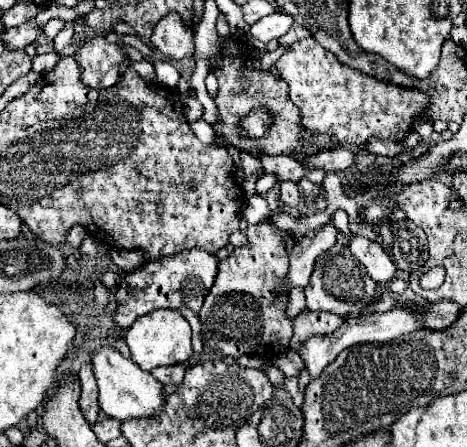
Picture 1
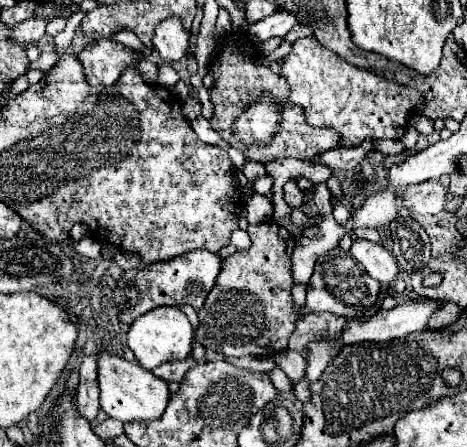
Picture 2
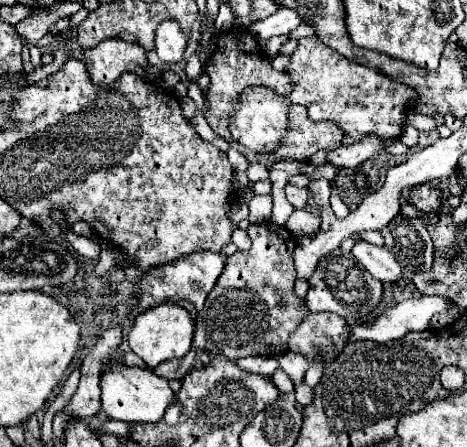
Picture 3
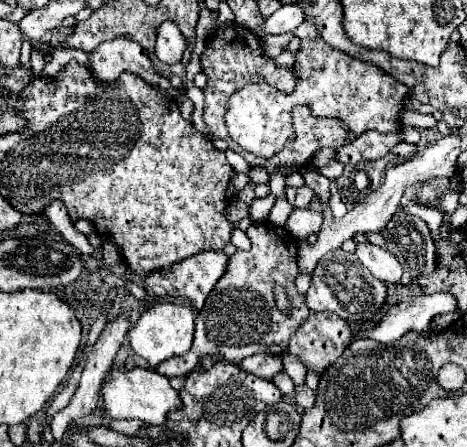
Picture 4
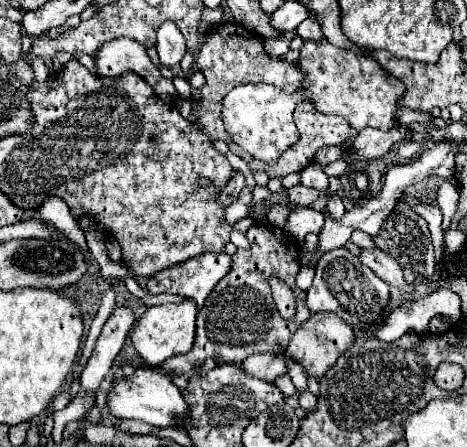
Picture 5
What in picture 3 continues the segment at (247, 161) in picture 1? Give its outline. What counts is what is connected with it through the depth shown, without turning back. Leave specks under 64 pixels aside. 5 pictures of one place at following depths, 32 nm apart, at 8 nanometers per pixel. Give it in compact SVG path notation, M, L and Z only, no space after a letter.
M250 164L248 170L246 170L246 174L248 174L250 182L260 182L260 180L268 178L268 170L262 164Z

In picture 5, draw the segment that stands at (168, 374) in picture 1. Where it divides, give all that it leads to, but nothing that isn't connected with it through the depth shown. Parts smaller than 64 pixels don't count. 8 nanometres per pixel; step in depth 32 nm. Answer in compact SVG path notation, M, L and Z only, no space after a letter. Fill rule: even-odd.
M252 226L248 232L250 248L238 248L238 252L232 256L232 270L216 288L210 292L208 300L198 312L196 318L196 342L194 348L184 356L174 356L172 360L166 360L162 368L168 370L168 374L188 374L194 372L200 364L204 364L206 358L222 358L228 364L240 366L242 360L246 360L250 354L256 352L274 352L280 354L286 350L290 336L310 317L310 310L306 305L306 292L296 286L296 274L300 270L298 264L298 248L294 238L276 226ZM272 272L290 272L290 288L296 294L298 310L292 320L284 320L276 304L272 300L272 292L268 286L268 278Z

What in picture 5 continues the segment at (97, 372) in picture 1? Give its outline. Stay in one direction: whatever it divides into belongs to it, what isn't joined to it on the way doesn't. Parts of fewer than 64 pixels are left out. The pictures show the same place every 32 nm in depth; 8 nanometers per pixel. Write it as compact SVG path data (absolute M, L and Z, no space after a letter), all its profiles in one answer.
M144 368L136 370L132 378L118 378L114 388L108 392L106 402L116 418L136 418L160 428L182 430L184 420L188 420L188 404L180 388L172 382L172 378L168 374L160 374Z

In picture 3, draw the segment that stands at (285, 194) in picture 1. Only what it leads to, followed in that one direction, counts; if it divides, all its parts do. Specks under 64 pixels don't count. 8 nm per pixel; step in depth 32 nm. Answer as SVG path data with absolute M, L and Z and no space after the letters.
M286 184L286 198L294 208L306 208L308 198L310 198L310 190L308 188L296 188L292 184Z

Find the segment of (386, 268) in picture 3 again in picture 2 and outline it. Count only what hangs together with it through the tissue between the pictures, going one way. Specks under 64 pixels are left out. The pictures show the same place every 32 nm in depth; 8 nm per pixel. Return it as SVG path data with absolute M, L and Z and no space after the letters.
M358 238L352 248L350 248L352 256L364 264L366 272L378 280L380 284L390 284L390 280L394 280L400 272L398 268L398 262L394 260L392 252L388 252L386 248L378 246L378 244L372 244L368 240L362 240Z

